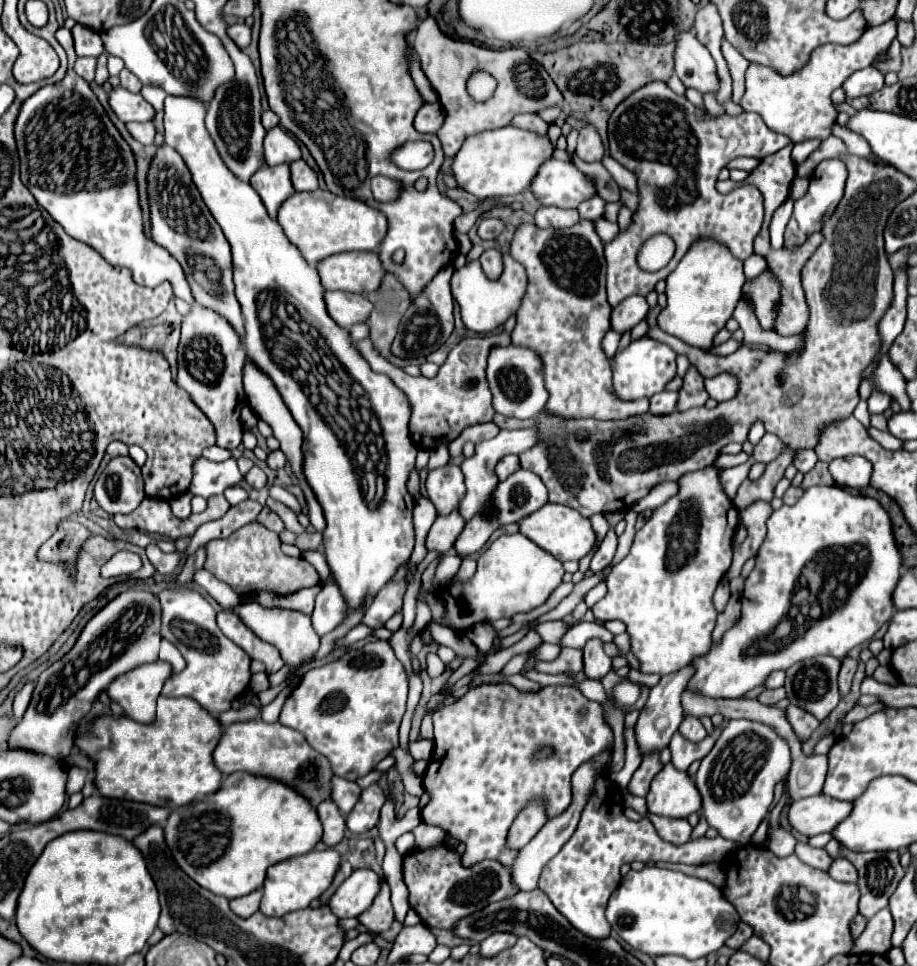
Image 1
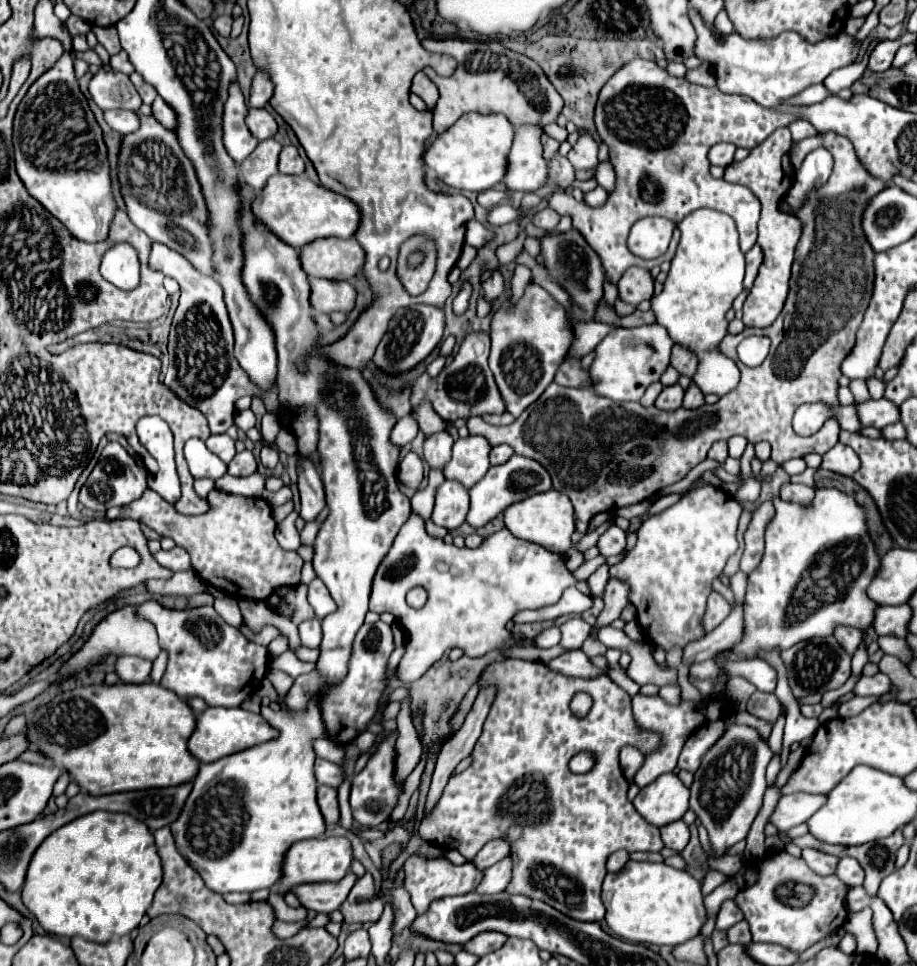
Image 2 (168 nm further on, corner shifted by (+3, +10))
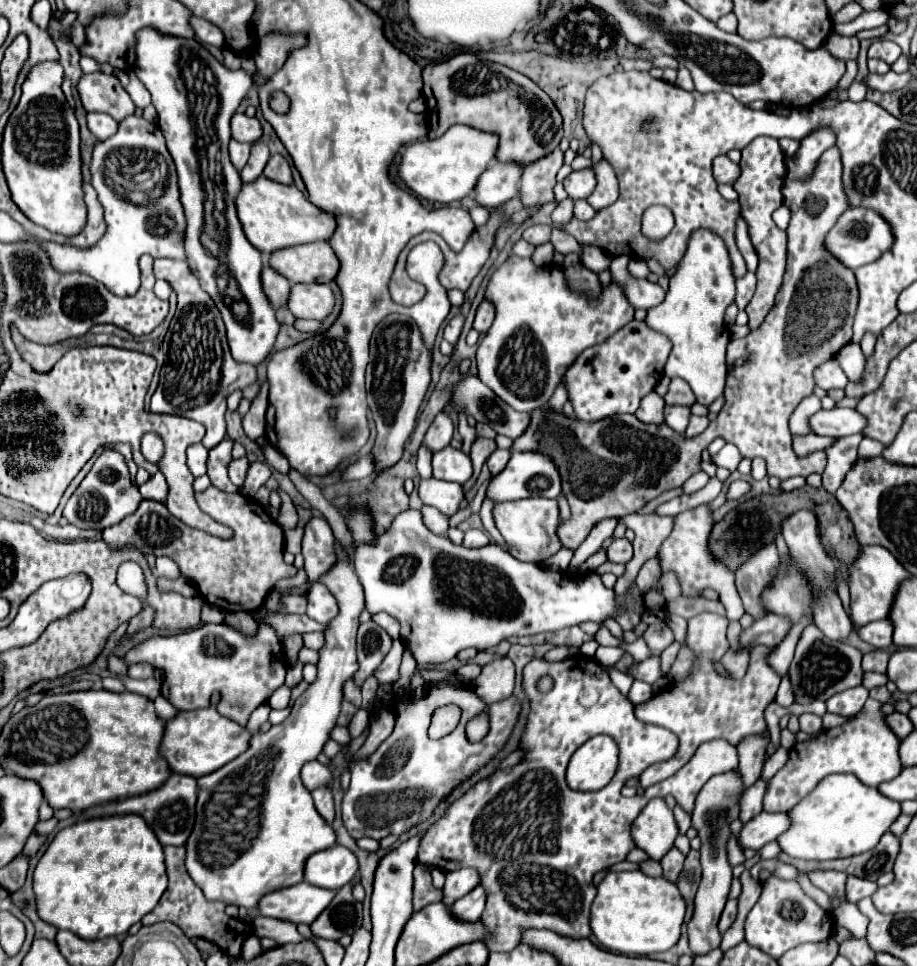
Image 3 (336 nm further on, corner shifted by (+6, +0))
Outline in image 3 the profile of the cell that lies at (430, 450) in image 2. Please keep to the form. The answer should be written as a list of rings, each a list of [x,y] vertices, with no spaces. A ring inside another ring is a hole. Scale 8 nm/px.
[[[441,410],[441,412],[435,416],[433,424],[429,426],[423,444],[427,444],[433,452],[437,452],[437,448],[445,448],[445,446],[451,442],[453,430],[455,430],[455,426],[453,426],[451,414],[449,414],[447,410]]]

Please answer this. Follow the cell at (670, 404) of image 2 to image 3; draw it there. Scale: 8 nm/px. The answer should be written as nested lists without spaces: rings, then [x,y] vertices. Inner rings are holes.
[[[665,406],[665,422],[675,432],[685,432],[691,418],[691,410],[687,406]]]

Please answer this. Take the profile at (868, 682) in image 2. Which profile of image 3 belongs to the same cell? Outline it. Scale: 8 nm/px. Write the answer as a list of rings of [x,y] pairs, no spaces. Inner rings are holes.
[[[855,686],[851,690],[843,690],[835,696],[831,696],[825,704],[827,704],[827,712],[831,714],[839,714],[839,716],[853,716],[859,714],[865,700],[869,696],[869,690],[863,686]]]

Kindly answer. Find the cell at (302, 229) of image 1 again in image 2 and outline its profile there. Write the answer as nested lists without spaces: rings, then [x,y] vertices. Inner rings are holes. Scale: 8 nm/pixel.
[[[276,174],[266,184],[266,190],[262,190],[252,206],[254,214],[262,218],[262,224],[270,226],[274,234],[278,234],[284,242],[288,242],[294,248],[302,248],[318,238],[352,238],[360,226],[362,214],[360,208],[350,202],[350,198],[344,198],[342,194],[334,194],[332,190],[314,184],[308,176],[282,176]]]

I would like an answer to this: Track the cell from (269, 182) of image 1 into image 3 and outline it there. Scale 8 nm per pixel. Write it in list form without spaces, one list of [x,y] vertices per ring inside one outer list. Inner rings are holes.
[[[261,140],[253,142],[251,144],[251,156],[249,156],[245,168],[241,170],[241,180],[243,182],[253,182],[255,178],[259,178],[263,174],[263,168],[265,168],[269,156],[271,156],[269,148]]]

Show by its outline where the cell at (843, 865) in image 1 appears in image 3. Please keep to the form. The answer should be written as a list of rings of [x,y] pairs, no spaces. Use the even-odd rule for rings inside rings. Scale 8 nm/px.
[[[857,876],[847,878],[847,900],[849,902],[859,902],[867,896],[871,896],[877,890],[877,884],[871,880],[863,880]]]

